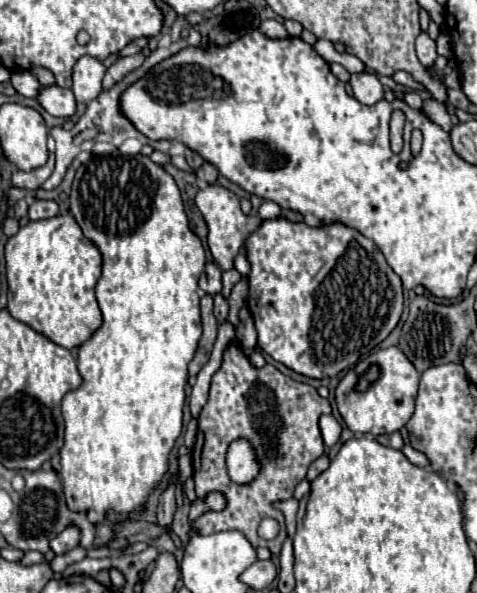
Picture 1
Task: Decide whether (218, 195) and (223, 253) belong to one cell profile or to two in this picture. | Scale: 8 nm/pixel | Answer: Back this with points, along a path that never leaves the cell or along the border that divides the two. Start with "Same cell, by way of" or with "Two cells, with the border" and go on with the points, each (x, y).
Same cell, by way of (215, 239)

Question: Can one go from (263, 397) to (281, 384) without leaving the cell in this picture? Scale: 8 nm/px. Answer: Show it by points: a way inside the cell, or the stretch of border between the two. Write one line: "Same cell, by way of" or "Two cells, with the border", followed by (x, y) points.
Same cell, by way of (278, 403)

